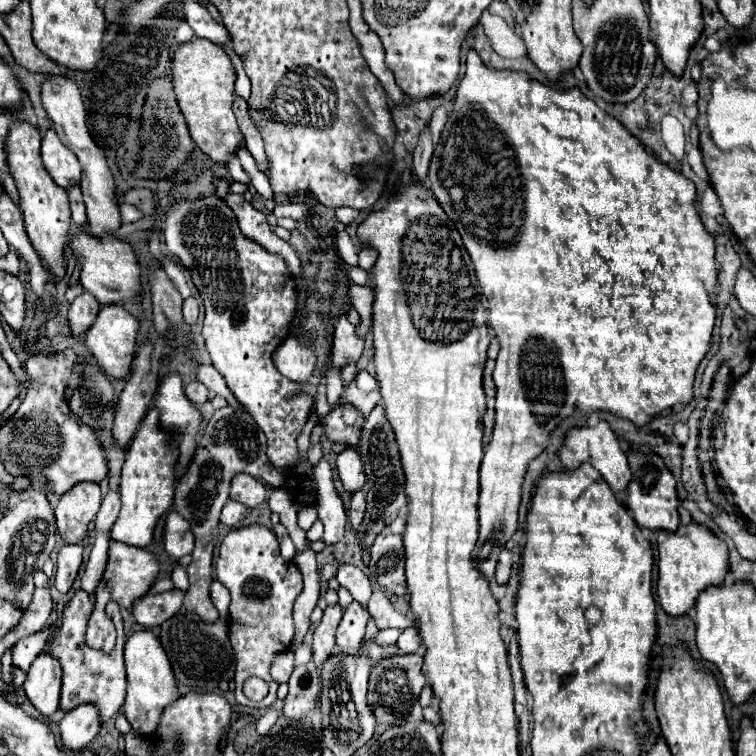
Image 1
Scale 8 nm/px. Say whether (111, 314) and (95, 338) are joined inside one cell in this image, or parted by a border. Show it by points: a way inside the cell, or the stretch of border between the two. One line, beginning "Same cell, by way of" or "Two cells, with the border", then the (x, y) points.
Same cell, by way of (101, 326)

